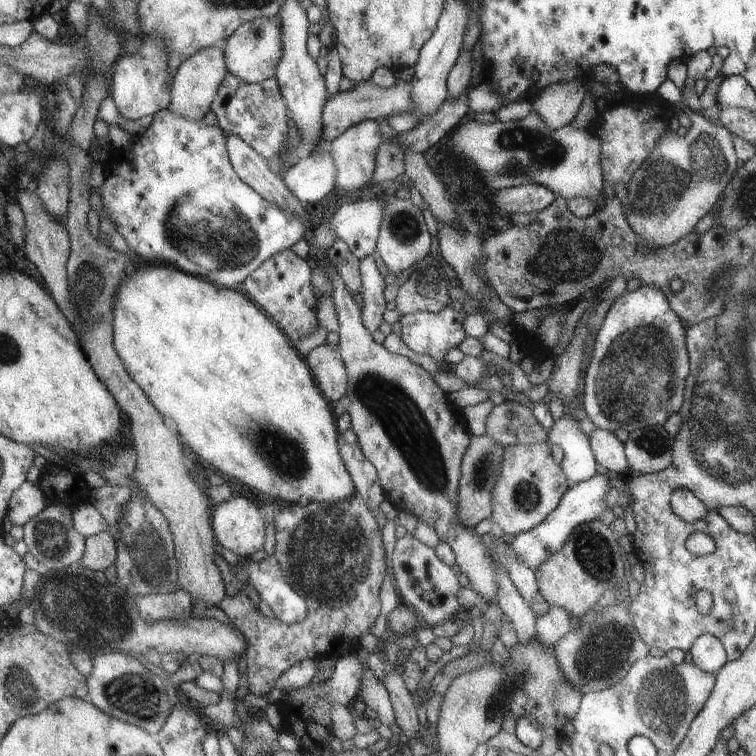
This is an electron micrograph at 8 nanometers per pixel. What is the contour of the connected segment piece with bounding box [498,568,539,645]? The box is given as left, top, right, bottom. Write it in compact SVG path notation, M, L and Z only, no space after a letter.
M502 571L501 592L498 596L498 605L503 610L505 618L515 626L519 644L525 645L537 635L537 620L539 615L532 611L531 606L523 599L518 590L518 584L511 579L506 572Z

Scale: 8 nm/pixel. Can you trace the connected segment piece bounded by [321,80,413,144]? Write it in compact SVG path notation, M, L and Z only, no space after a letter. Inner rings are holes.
M398 80L395 86L389 89L382 88L370 81L360 81L347 91L338 91L331 94L323 106L321 116L321 138L324 144L333 141L348 128L366 119L380 119L389 114L402 114L411 112L413 107L411 99L411 82L409 84Z

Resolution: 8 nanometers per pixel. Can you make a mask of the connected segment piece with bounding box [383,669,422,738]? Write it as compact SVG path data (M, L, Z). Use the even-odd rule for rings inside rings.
M389 669L383 678L384 686L388 689L390 700L395 710L395 723L403 730L408 738L419 737L422 729L420 718L416 713L417 706L412 695L402 679L400 670Z

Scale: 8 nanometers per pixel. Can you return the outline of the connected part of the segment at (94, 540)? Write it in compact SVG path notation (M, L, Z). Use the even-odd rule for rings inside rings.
M109 531L86 537L85 551L78 564L86 564L86 568L106 570L117 562L117 541Z

